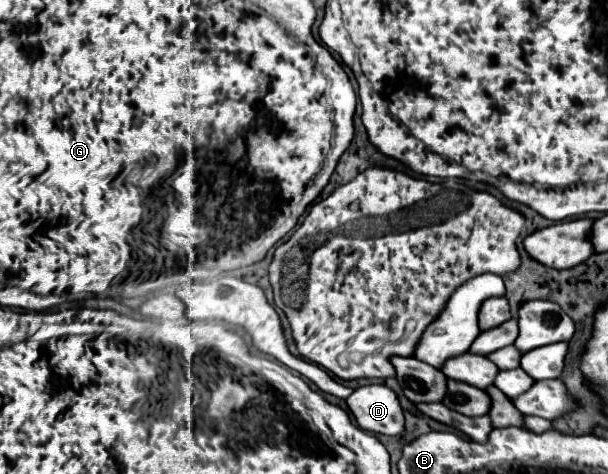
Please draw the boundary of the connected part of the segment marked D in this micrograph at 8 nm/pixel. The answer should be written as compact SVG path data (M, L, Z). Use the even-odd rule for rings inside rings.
M369 384L357 388L347 404L357 424L373 434L395 436L405 428L405 414L399 396L385 384Z

